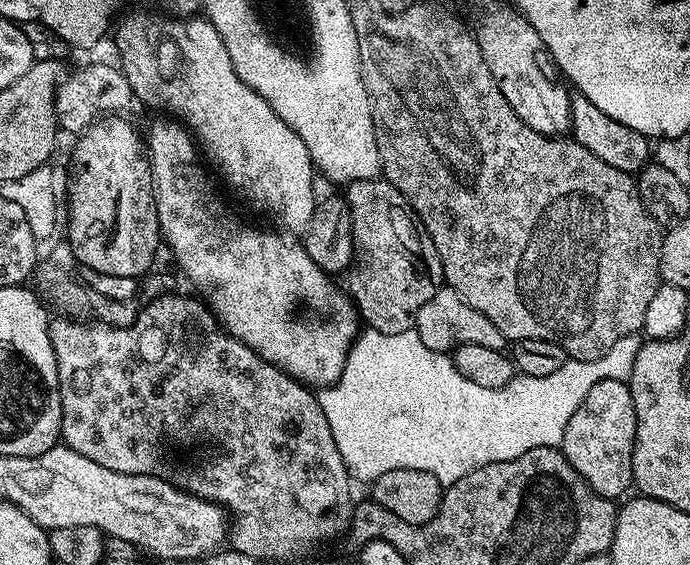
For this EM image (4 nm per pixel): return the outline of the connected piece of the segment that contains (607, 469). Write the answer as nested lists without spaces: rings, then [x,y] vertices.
[[[603,380],[598,386],[590,386],[590,394],[582,398],[582,406],[574,410],[562,451],[564,457],[578,470],[578,474],[598,494],[620,498],[632,483],[632,455],[636,441],[636,415],[634,398],[627,383],[622,380]]]

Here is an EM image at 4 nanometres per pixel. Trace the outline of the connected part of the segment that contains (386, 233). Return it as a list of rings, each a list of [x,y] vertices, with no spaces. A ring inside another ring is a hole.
[[[383,178],[375,180],[353,180],[353,186],[360,186],[360,188],[380,188],[382,192],[381,200],[346,200],[348,206],[348,213],[350,214],[350,222],[352,223],[352,243],[350,251],[352,251],[352,273],[348,276],[348,288],[350,293],[351,303],[354,305],[355,311],[358,313],[359,319],[364,319],[369,329],[380,331],[382,334],[402,334],[403,332],[411,332],[415,329],[416,319],[418,318],[418,310],[422,310],[422,306],[426,306],[426,302],[430,302],[430,298],[434,298],[437,288],[441,287],[442,277],[444,271],[440,265],[438,258],[438,250],[434,250],[434,242],[425,233],[424,229],[420,227],[413,211],[404,202],[404,195]]]

